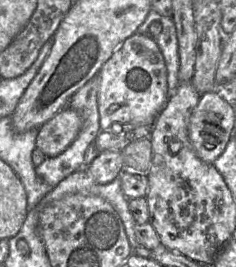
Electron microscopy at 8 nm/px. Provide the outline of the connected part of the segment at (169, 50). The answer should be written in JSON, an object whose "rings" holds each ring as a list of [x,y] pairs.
{"rings":[[[163,17],[161,22],[158,22],[162,26],[162,31],[156,34],[160,39],[153,40],[159,47],[165,61],[167,69],[167,85],[168,85],[168,97],[174,95],[178,85],[178,72],[179,72],[179,54],[178,54],[178,40],[176,34],[176,27],[172,17]]]}

